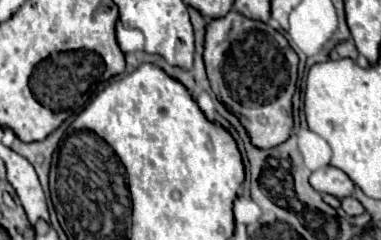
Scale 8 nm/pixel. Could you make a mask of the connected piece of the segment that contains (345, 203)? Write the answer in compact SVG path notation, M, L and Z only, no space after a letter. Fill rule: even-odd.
M348 196L348 198L342 198L340 200L340 208L350 214L350 216L358 216L362 214L362 204L358 204L358 200L354 196Z

